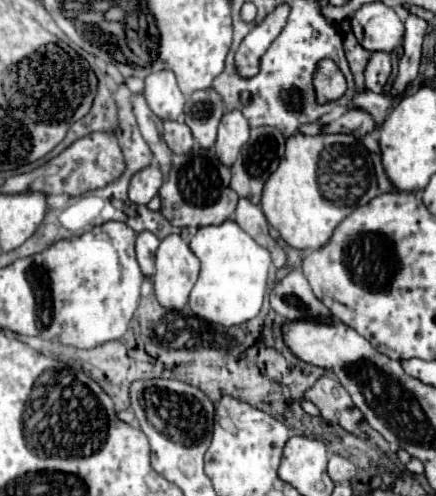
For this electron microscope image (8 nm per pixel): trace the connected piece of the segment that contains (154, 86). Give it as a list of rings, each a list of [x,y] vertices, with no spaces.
[[[157,71],[147,75],[143,97],[149,109],[163,121],[179,119],[183,115],[185,97],[179,91],[175,75],[171,71]]]

